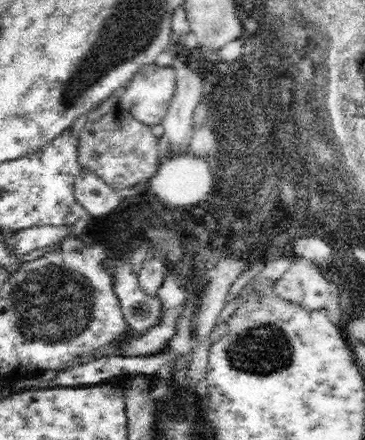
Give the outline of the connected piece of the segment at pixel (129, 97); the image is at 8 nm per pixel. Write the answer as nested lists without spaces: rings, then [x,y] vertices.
[[[146,64],[119,94],[119,107],[148,126],[161,124],[176,92],[176,70],[172,66]]]

